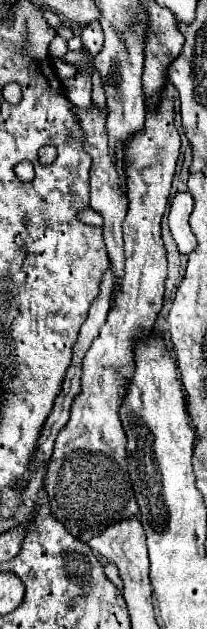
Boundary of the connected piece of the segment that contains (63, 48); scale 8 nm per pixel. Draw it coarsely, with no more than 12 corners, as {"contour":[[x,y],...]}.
{"contour":[[61,35],[51,41],[49,53],[63,57],[67,53],[67,39]]}

